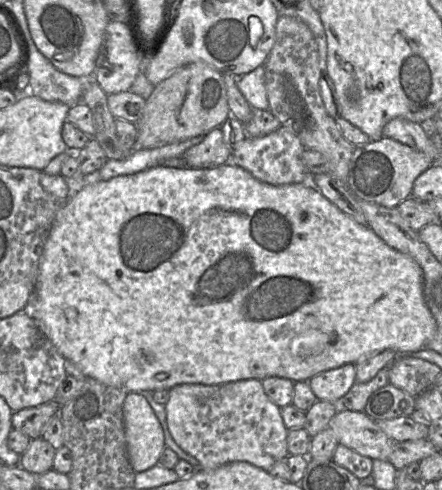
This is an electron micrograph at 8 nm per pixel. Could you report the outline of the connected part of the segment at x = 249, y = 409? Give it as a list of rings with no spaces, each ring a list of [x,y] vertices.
[[[258,379],[218,385],[177,385],[169,390],[165,410],[172,438],[183,451],[199,461],[200,470],[213,470],[230,462],[243,461],[268,471],[276,462],[289,456],[288,429],[281,408],[266,395]]]

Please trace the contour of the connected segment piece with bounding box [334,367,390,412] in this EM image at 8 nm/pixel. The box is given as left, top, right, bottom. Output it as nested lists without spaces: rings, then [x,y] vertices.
[[[385,367],[379,373],[366,383],[356,382],[348,393],[337,400],[336,411],[350,410],[365,412],[365,407],[369,397],[378,389],[389,383],[389,367]]]

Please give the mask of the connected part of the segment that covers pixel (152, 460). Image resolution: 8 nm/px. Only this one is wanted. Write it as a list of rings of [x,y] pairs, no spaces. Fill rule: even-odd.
[[[129,392],[123,404],[126,451],[133,470],[143,472],[155,466],[166,447],[163,428],[145,397]]]

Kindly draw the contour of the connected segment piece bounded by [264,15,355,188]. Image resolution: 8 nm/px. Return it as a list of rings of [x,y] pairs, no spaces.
[[[279,15],[274,45],[264,63],[265,87],[270,112],[298,137],[305,149],[323,154],[329,163],[329,175],[348,188],[349,163],[355,146],[347,141],[323,104],[320,94],[319,55],[310,28],[299,18]]]

